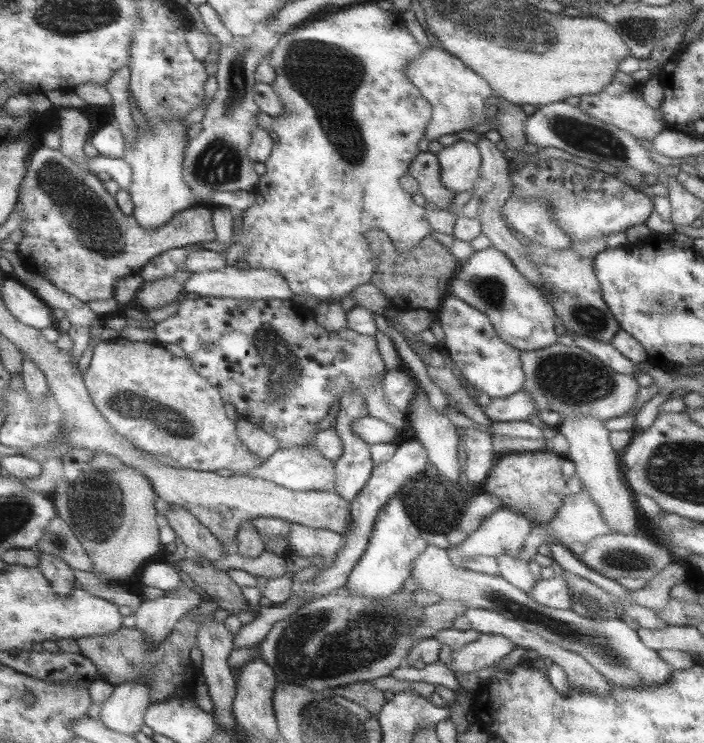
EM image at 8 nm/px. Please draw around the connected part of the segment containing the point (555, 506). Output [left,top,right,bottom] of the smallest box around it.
[485,450,569,523]

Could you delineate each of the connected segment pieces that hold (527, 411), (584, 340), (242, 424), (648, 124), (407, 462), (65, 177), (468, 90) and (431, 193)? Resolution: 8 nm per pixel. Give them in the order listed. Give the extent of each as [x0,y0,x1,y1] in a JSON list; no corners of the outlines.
[[482,390,537,423],[569,334,635,375],[235,420,279,460],[577,72,667,141],[283,440,428,605],[18,145,219,303],[406,45,495,140],[410,151,458,209]]

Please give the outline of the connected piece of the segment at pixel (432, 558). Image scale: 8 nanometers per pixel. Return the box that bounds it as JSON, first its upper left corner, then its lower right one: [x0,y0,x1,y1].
[412,545,672,689]

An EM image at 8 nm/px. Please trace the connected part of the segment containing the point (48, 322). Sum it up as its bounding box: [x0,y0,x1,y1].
[3,278,56,329]

